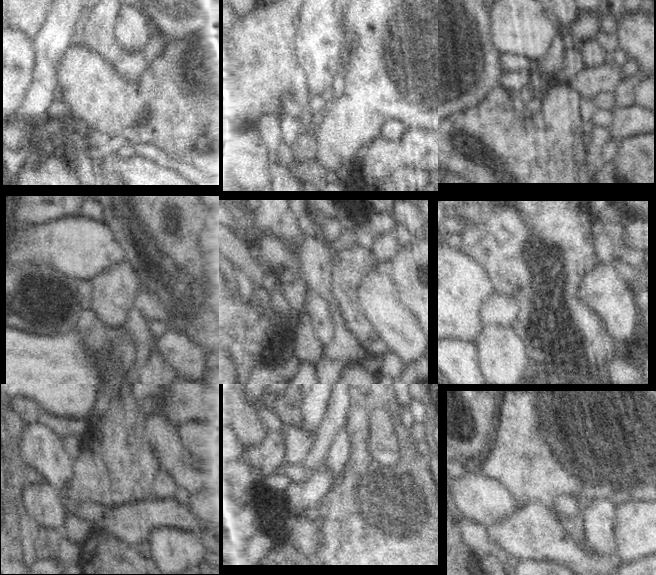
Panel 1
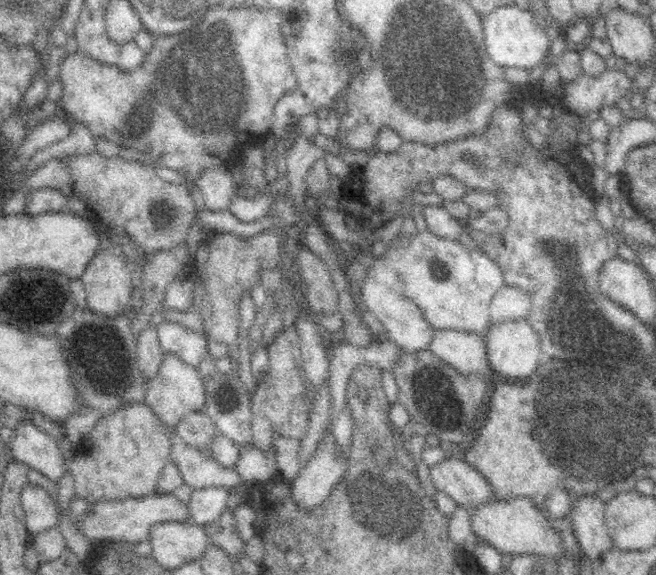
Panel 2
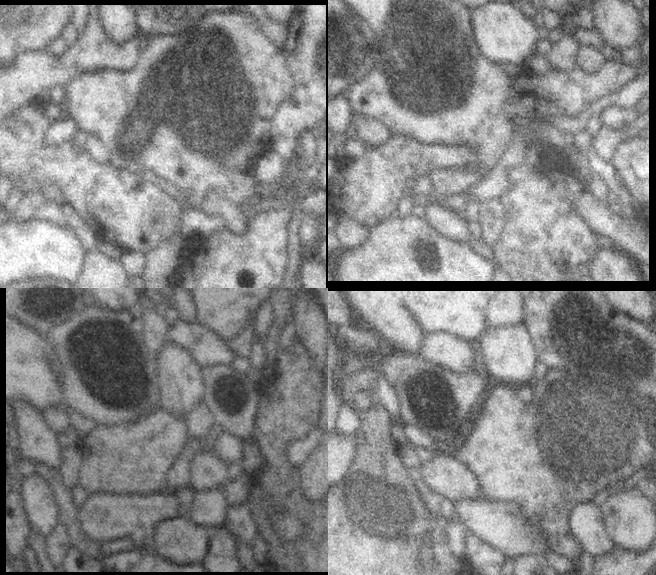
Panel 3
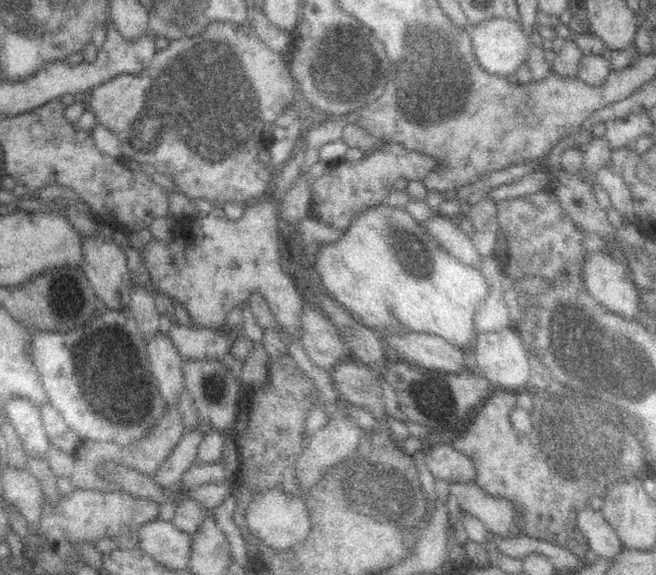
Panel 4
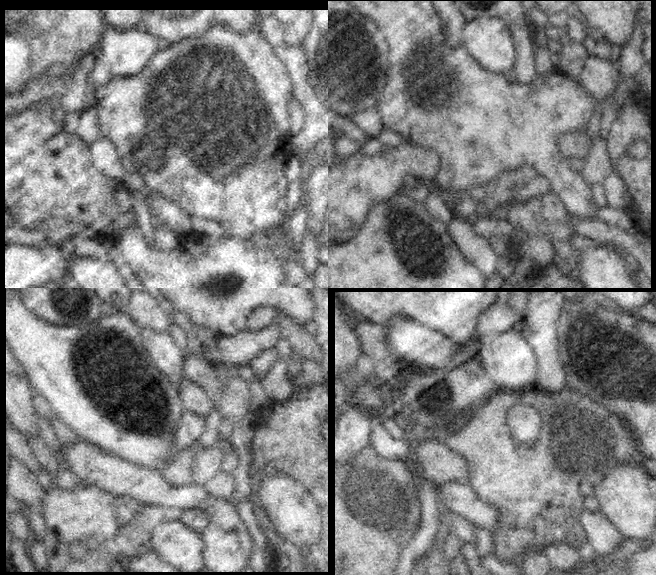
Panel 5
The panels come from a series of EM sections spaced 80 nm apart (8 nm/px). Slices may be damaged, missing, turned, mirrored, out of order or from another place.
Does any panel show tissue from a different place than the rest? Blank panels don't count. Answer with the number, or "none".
none

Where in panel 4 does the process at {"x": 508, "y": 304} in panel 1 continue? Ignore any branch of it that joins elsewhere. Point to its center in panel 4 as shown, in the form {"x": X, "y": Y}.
{"x": 494, "y": 315}

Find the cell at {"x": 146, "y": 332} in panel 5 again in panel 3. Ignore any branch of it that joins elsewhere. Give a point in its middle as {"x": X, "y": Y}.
{"x": 181, "y": 390}

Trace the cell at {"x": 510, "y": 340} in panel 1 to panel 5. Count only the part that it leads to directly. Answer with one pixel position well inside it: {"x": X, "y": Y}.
{"x": 507, "y": 358}

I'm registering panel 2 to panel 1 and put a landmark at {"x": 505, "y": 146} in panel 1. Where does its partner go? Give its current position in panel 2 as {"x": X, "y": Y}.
{"x": 511, "y": 160}

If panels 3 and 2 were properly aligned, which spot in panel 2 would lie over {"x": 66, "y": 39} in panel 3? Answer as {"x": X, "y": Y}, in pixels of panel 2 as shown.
{"x": 69, "y": 35}

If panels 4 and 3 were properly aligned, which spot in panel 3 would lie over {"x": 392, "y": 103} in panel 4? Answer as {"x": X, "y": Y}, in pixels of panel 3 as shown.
{"x": 390, "y": 88}

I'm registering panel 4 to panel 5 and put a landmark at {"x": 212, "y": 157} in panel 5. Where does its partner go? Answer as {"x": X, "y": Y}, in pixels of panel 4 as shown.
{"x": 204, "y": 146}

